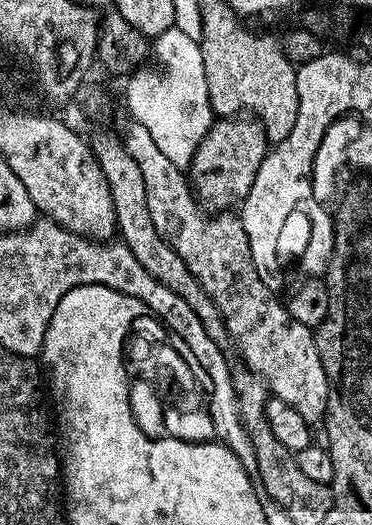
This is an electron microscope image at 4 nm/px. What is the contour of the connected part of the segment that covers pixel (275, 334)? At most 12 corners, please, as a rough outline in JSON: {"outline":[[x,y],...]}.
{"outline":[[131,123],[148,210],[242,360],[307,424],[330,383],[314,332],[260,282],[241,219],[207,211]]}

